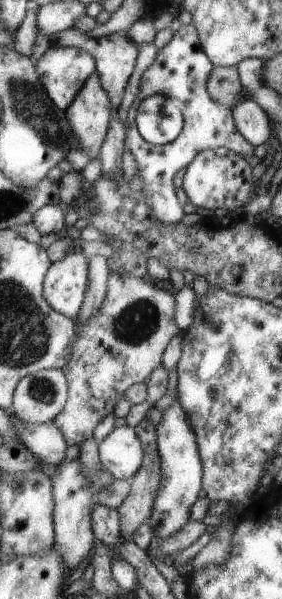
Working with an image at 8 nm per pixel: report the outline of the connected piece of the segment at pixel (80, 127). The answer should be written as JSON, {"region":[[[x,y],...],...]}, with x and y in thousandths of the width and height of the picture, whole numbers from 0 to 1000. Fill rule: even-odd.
{"region":[[[340,117],[277,157],[270,170],[234,185],[291,234],[291,254],[319,264],[358,260],[390,220],[404,180],[390,154],[369,147],[355,119]]]}

